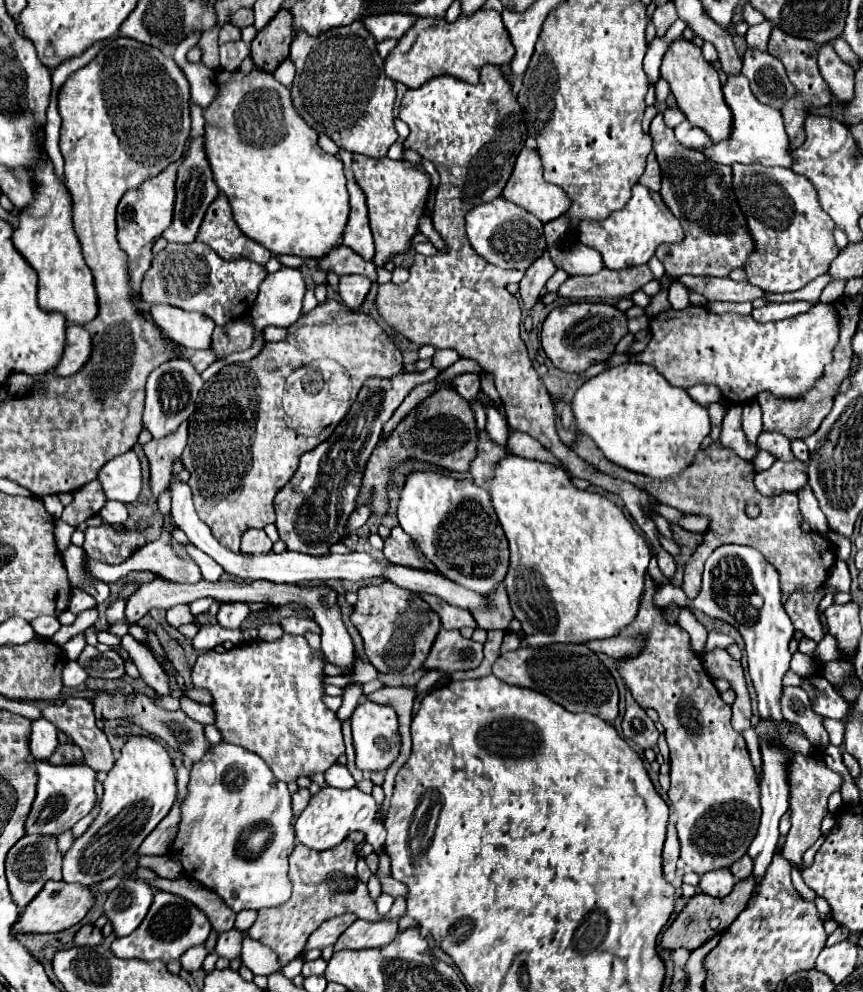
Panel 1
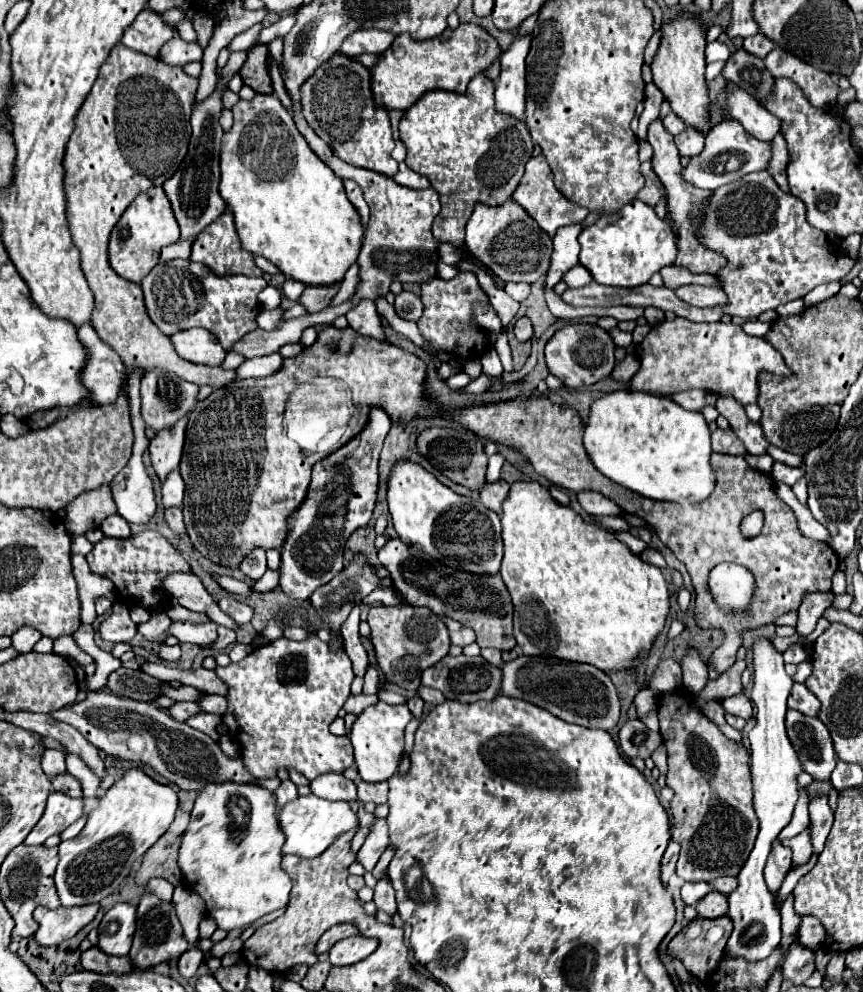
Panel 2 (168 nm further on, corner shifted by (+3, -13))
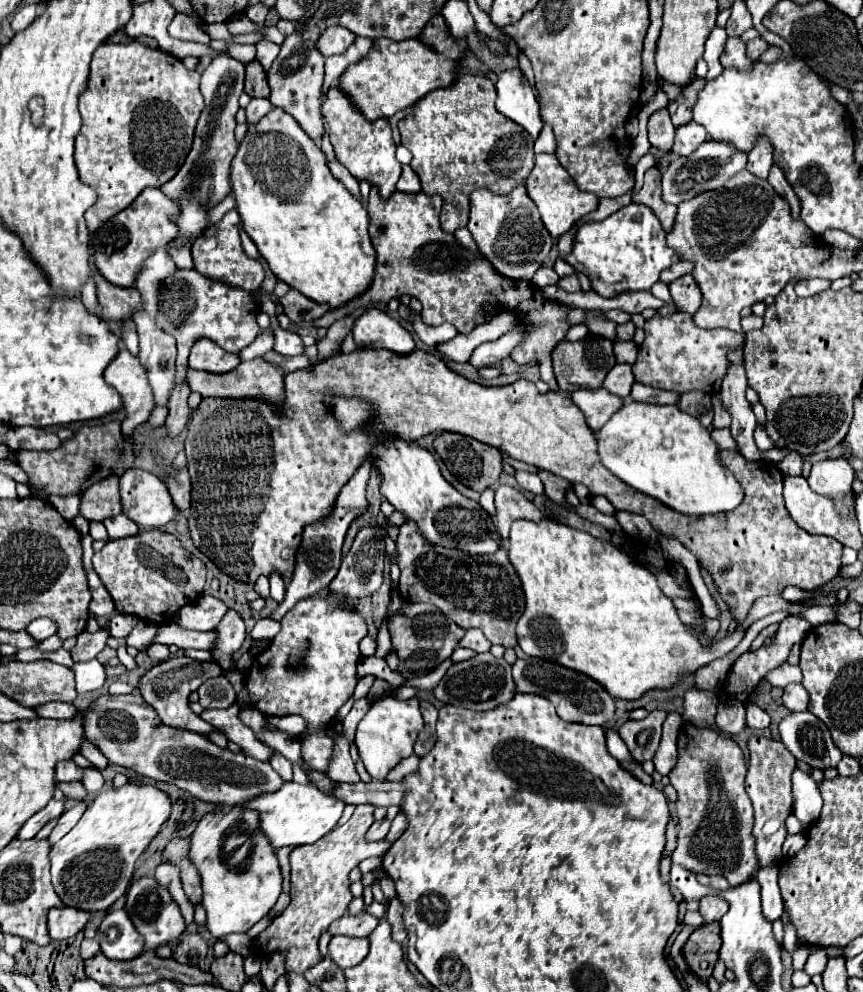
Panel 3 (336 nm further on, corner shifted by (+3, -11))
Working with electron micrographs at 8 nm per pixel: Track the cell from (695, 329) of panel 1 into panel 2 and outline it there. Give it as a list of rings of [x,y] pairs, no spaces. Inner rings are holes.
[[[675,318],[675,320],[665,320],[657,326],[651,328],[651,332],[645,336],[645,340],[637,348],[637,356],[641,362],[641,368],[637,374],[631,378],[631,390],[649,390],[657,392],[661,396],[673,396],[677,392],[687,392],[693,388],[707,390],[719,396],[731,396],[735,398],[741,406],[755,404],[757,394],[759,394],[759,374],[769,372],[769,374],[779,374],[781,378],[789,376],[791,370],[785,366],[785,360],[765,338],[759,336],[749,336],[741,326],[735,324],[723,324],[723,322],[689,322],[685,318]]]

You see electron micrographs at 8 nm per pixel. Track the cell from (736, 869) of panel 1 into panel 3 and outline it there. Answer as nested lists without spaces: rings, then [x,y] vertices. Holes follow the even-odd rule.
[[[697,874],[697,880],[699,880],[703,886],[711,886],[711,888],[715,888],[715,890],[727,890],[727,888],[729,888],[729,882],[727,882],[723,876]]]

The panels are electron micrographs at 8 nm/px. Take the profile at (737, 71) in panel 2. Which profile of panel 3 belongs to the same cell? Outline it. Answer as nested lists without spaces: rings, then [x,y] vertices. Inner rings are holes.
[[[727,38],[725,50],[721,54],[721,64],[723,68],[735,66],[741,70],[747,70],[753,66],[753,62],[745,56],[745,42],[741,38]]]

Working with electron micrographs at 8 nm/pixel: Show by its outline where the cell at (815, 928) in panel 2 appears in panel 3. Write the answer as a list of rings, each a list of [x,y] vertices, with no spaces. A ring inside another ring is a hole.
[[[799,942],[799,946],[801,946],[801,948],[797,948],[797,950],[793,952],[793,968],[795,968],[795,970],[803,970],[805,960],[807,960],[807,956],[809,956],[807,944],[805,944],[805,942]]]

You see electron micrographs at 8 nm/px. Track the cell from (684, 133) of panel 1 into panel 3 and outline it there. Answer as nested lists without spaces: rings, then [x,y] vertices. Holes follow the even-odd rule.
[[[689,122],[685,126],[679,126],[671,152],[677,156],[687,156],[693,150],[697,150],[705,142],[705,138],[707,138],[707,132],[697,122]]]

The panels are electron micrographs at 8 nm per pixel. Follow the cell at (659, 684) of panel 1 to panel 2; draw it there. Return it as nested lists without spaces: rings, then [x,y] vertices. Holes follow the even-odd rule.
[[[683,686],[659,694],[657,718],[663,744],[667,746],[667,786],[675,792],[671,800],[673,840],[681,846],[677,876],[685,882],[711,882],[719,876],[737,876],[759,830],[751,802],[749,752],[743,744],[725,738],[719,726],[695,706],[695,694]]]

